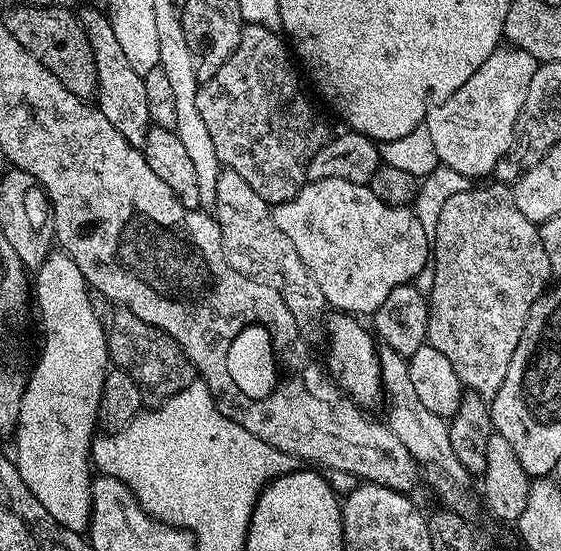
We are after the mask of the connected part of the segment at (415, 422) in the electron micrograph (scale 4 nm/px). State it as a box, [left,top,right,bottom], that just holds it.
[380,347,469,482]

